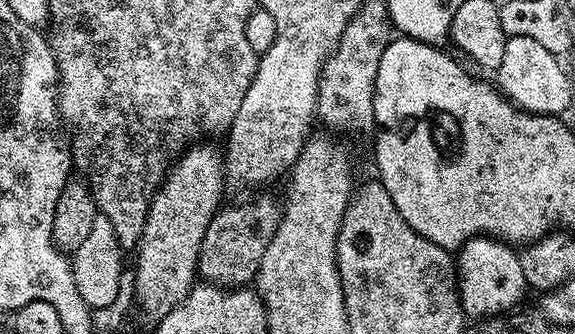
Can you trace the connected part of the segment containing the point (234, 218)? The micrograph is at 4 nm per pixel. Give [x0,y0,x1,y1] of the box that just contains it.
[198,191,282,289]

